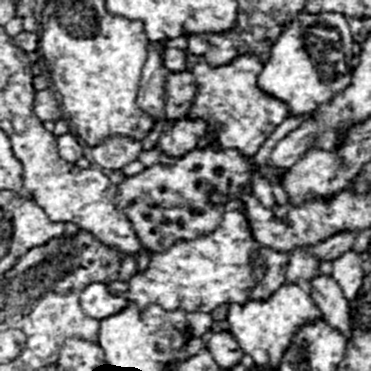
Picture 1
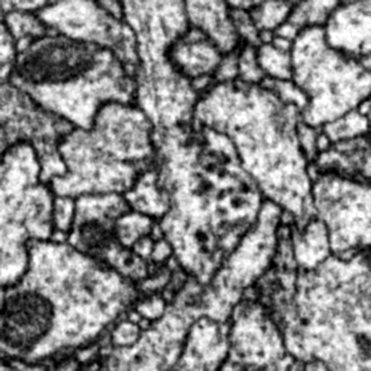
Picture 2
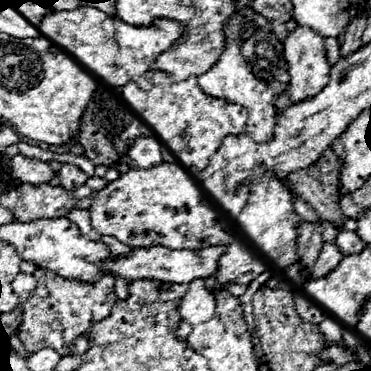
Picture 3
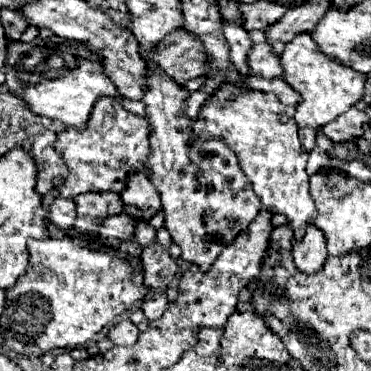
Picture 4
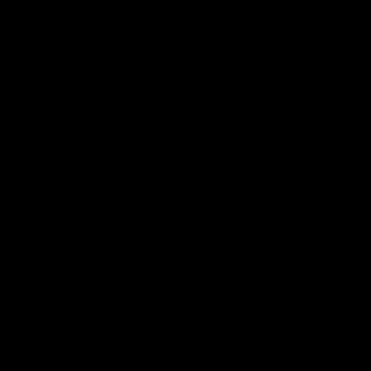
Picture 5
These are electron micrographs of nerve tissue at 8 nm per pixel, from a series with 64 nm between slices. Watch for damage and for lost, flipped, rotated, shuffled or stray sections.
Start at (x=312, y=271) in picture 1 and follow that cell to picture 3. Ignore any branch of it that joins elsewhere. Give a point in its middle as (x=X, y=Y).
(x=330, y=256)

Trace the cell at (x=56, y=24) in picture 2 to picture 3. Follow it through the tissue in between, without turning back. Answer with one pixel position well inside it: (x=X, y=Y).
(x=303, y=52)

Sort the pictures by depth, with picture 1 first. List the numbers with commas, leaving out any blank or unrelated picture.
1, 4, 2, 3

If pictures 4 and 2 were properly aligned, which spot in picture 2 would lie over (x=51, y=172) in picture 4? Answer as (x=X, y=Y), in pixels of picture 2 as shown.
(x=51, y=172)

